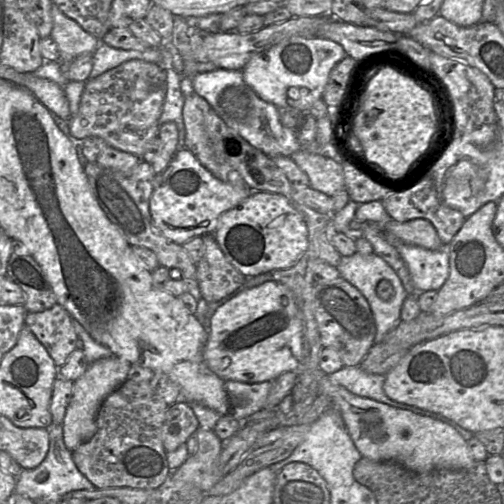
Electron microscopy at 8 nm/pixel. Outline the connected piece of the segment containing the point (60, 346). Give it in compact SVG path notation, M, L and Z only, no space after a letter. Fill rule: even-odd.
M59 304L25 316L25 326L45 347L57 368L62 367L77 348L78 335L68 311Z

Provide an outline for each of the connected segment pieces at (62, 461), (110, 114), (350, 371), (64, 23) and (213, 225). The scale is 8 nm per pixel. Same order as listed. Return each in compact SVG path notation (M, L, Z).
M51 424L49 432L49 450L44 461L35 469L22 469L16 480L15 494L27 497L33 501L39 499L60 500L62 496L72 491L97 489L78 470L72 458L72 452L64 443L62 424Z
M139 59L126 61L85 82L78 112L69 120L70 134L75 139L102 138L113 148L142 160L146 144L158 137L166 93L167 73L164 69Z
M344 366L337 372L330 374L329 378L333 384L344 387L346 390L356 396L381 402L393 408L410 411L417 415L429 417L449 424L450 426L455 428L466 441L469 441L475 436L475 434L471 431L462 428L454 421L440 414L428 412L426 410L422 410L420 408L416 408L406 404L401 404L389 399L383 390L383 385L385 382L384 375L369 374L361 369L360 366Z
M52 2L51 38L57 43L60 61L71 63L82 54L93 54L101 40L86 32L76 21L64 15Z
M180 148L167 167L154 179L150 213L156 228L180 245L197 236L216 231L220 217L252 194L249 187L227 184L208 171L187 148Z

